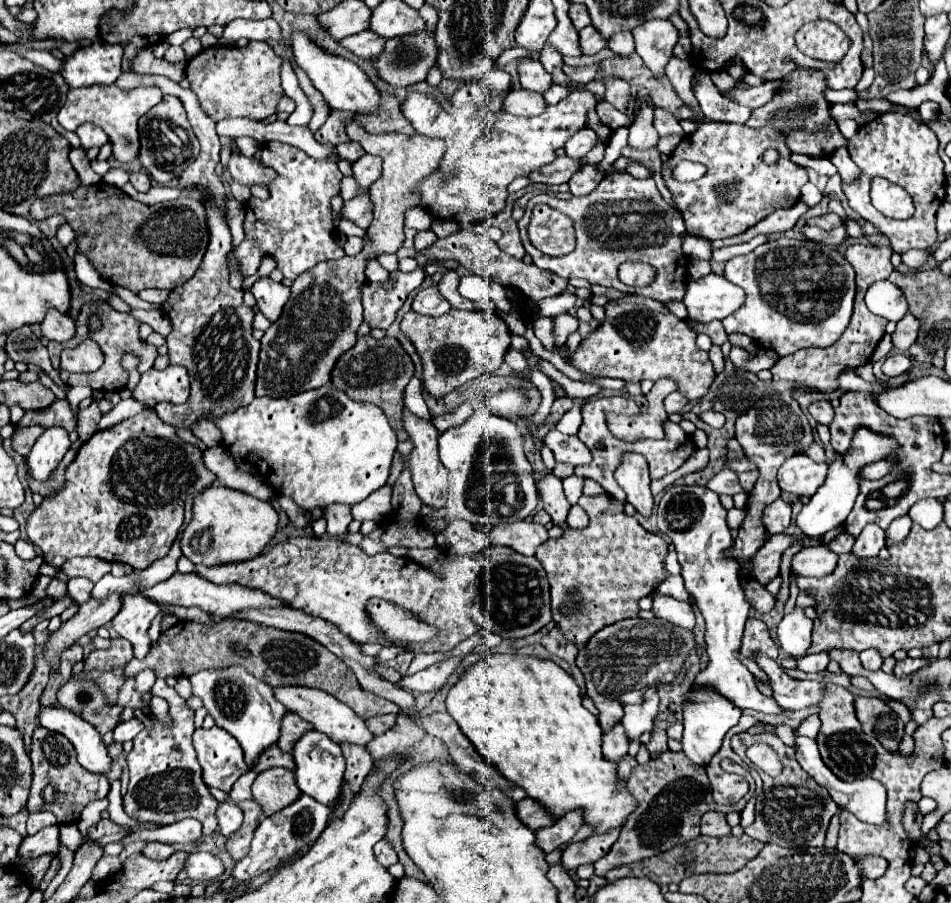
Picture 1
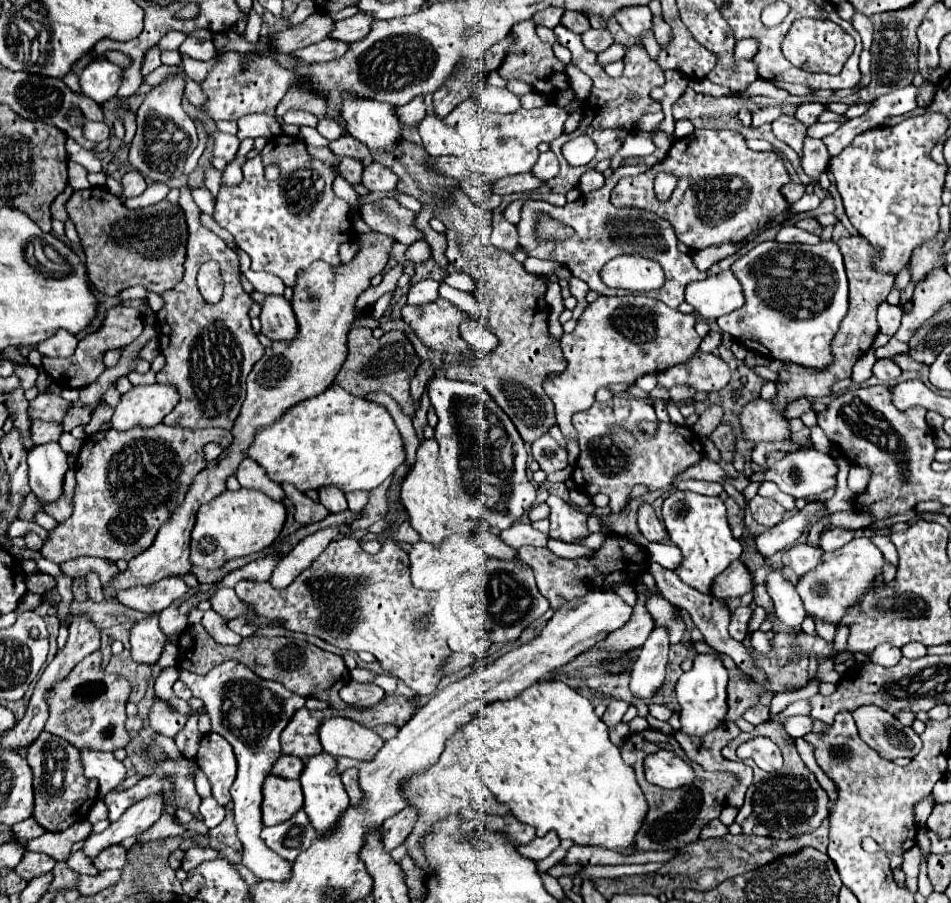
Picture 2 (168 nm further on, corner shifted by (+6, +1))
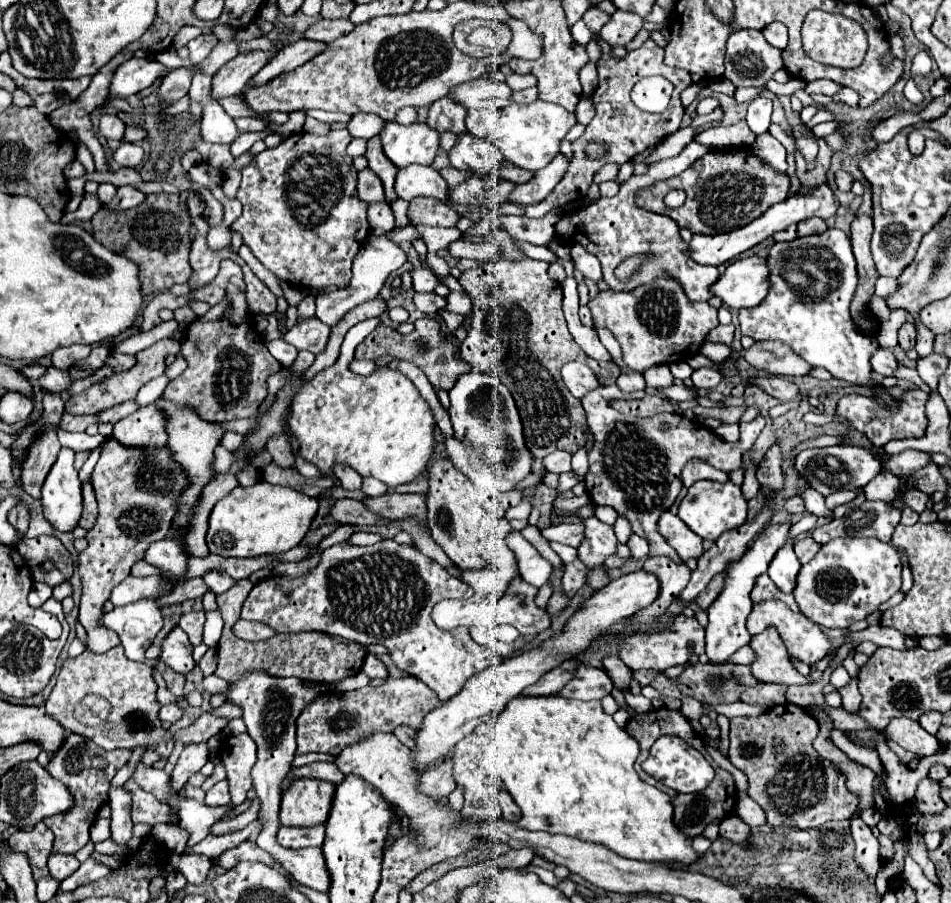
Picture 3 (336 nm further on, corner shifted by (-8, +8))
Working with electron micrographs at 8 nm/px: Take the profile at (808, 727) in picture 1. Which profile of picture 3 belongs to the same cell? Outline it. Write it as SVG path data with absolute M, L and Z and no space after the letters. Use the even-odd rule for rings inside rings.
M852 817L852 837L856 841L854 861L862 871L866 871L872 877L876 877L880 869L880 855L878 855L878 839L872 835L872 829L858 817Z

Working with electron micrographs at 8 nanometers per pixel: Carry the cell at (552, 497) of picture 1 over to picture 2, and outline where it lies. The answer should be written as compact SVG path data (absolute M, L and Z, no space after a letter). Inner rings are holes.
M550 494L546 504L550 506L550 536L564 540L564 542L574 542L576 538L582 538L588 532L586 528L586 514L580 514L572 504L564 502L562 498Z

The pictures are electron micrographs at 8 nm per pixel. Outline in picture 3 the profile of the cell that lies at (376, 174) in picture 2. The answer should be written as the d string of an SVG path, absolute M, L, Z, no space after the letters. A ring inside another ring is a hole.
M408 165L400 169L394 189L404 201L412 201L416 197L434 197L440 201L448 199L448 183L438 171L426 165Z

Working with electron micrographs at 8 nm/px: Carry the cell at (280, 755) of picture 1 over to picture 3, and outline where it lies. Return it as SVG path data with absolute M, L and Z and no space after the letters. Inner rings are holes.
M312 763L300 769L292 769L296 777L312 777L312 779L324 779L324 781L344 781L344 775L334 763Z

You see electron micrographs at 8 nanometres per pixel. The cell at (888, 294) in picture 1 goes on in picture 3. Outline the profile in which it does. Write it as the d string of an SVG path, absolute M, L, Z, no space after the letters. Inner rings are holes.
M904 323L900 327L900 347L902 351L908 351L916 345L916 327L914 323Z

